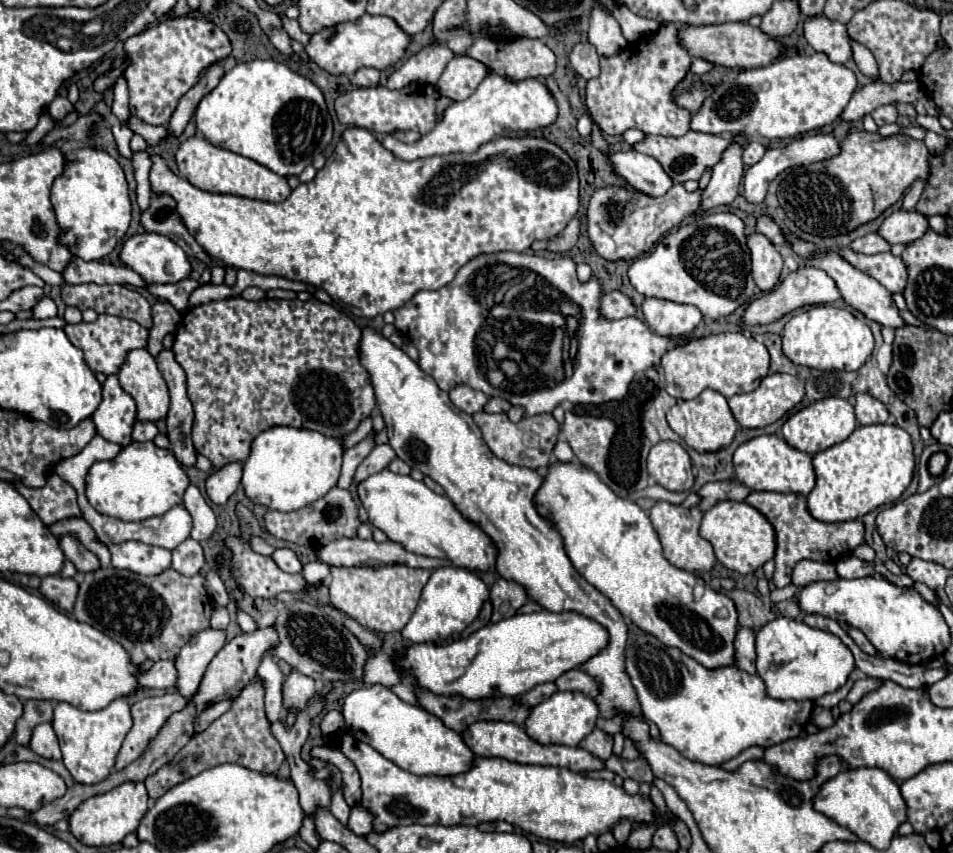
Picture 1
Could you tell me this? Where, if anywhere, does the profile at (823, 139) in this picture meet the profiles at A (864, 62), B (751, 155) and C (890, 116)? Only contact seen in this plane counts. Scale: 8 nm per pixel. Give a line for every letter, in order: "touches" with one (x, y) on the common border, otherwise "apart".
A: apart
B: touches (759, 160)
C: apart

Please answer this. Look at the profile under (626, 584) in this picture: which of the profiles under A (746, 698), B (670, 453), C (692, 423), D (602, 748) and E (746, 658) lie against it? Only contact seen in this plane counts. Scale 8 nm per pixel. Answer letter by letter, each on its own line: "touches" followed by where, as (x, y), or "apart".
A: touches (684, 653)
B: apart
C: apart
D: apart
E: touches (734, 646)

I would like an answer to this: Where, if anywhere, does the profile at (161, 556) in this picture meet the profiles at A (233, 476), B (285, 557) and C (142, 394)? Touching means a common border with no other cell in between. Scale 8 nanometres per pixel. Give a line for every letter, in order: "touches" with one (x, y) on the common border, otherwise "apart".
A: apart
B: apart
C: apart

